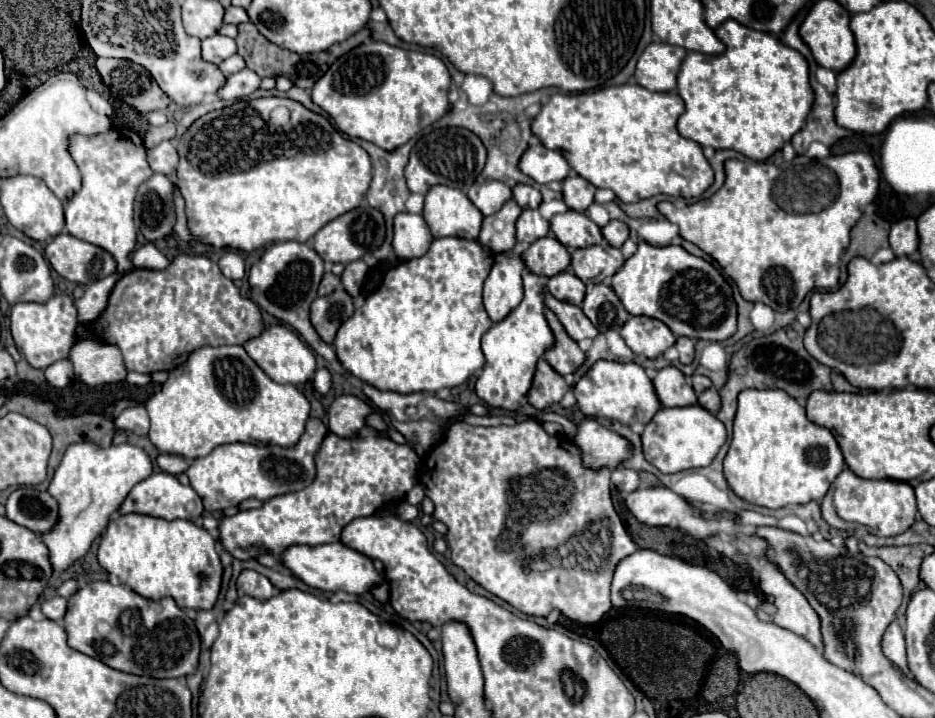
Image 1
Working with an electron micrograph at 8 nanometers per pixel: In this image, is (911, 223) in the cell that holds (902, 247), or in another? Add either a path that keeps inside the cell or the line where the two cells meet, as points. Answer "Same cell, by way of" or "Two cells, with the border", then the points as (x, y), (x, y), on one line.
Same cell, by way of (908, 235)

